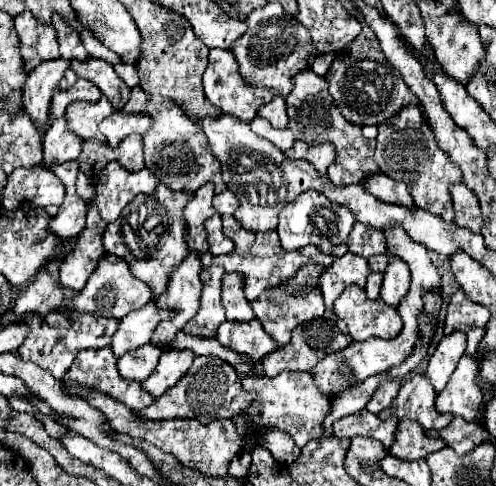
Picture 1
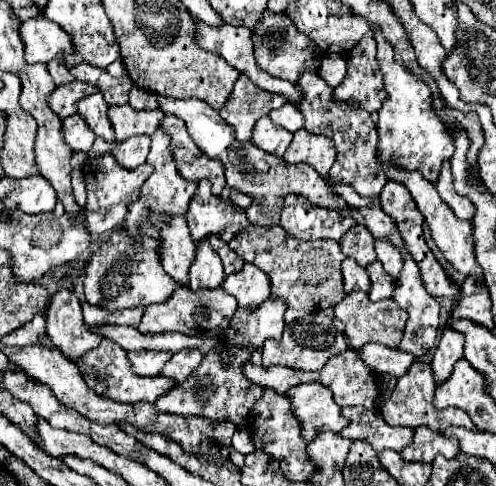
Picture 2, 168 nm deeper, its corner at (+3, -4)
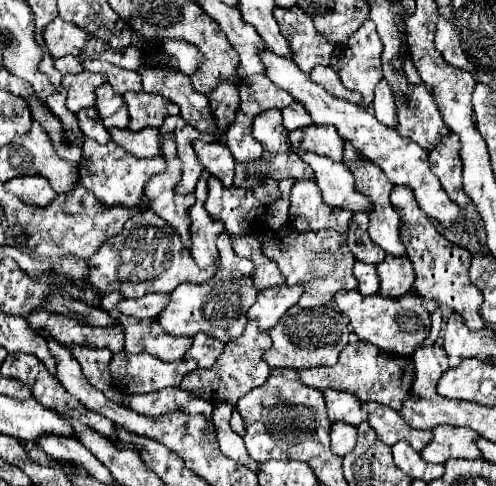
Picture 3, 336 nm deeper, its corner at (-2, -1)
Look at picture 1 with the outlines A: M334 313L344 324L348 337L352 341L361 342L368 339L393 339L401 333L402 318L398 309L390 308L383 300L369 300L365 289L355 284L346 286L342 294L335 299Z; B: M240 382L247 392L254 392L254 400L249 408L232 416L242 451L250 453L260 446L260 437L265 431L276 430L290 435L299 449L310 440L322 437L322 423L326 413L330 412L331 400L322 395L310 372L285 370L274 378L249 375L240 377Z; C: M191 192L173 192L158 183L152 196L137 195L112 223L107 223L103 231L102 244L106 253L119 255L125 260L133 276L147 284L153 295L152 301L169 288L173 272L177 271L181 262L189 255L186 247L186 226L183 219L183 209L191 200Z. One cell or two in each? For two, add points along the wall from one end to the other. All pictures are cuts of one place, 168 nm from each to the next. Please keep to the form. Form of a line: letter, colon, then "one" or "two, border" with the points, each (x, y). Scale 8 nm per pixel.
A: one
B: one
C: one

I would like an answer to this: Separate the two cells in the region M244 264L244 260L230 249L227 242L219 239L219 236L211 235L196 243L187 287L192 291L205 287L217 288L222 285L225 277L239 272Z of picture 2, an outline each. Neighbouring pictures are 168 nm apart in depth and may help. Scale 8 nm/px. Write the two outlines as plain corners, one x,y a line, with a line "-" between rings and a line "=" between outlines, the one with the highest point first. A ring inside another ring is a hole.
211,235
207,237
207,242
214,248
214,251
218,254
219,258
223,262
225,277
239,270
244,266
244,260
230,249
227,242
219,239
219,236
=
207,239
196,243
194,261
189,269
188,288
198,291
205,287
217,288
225,279
223,262

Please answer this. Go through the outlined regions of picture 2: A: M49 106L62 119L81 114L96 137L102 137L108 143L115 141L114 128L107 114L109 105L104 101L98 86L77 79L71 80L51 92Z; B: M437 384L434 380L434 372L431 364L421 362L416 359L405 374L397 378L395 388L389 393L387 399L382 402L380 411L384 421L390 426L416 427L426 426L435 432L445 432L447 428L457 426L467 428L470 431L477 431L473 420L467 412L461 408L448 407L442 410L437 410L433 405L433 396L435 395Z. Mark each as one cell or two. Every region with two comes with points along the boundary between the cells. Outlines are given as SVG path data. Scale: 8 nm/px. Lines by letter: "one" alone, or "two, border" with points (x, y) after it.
A: two, border (98, 92), (85, 95), (76, 104), (77, 112)
B: one

